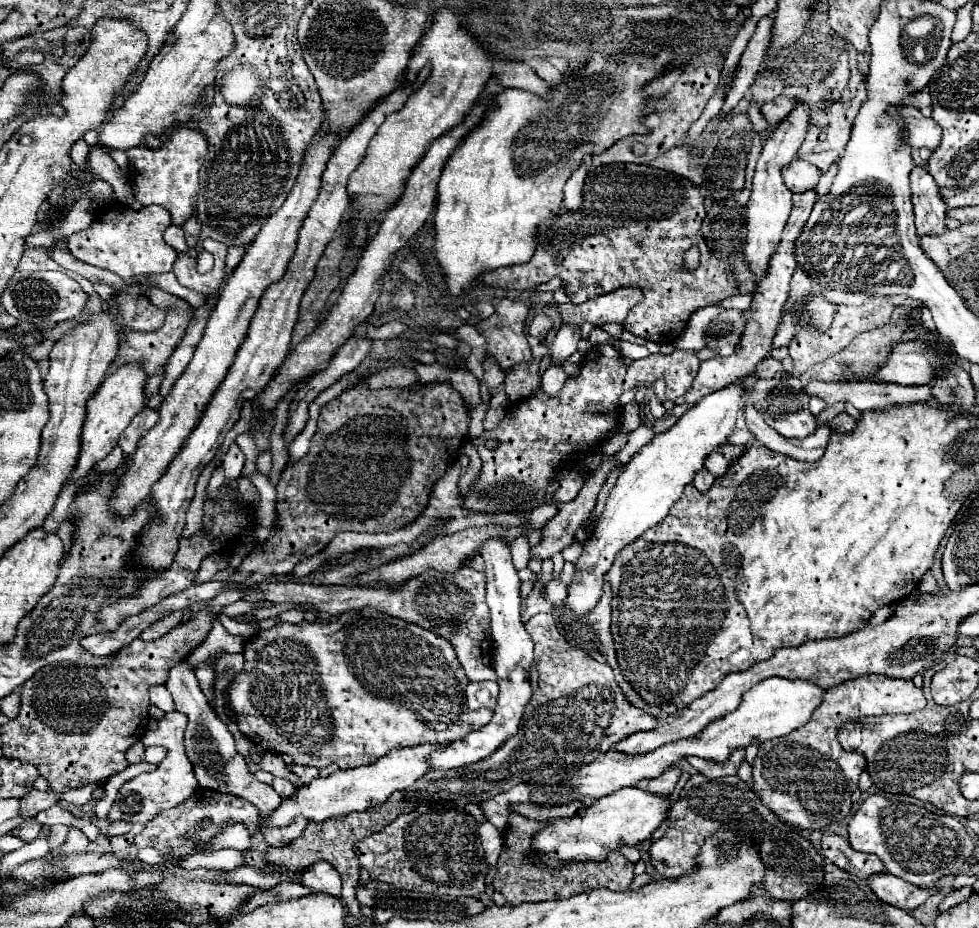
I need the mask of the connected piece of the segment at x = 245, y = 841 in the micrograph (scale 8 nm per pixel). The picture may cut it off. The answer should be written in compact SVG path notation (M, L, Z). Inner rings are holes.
M238 823L238 825L234 825L234 827L222 829L222 831L216 835L216 839L212 841L210 849L212 849L212 851L220 851L220 849L232 847L232 849L244 851L244 849L250 849L250 845L252 845L252 835L250 835L250 831L246 831L246 827L242 827L242 825Z

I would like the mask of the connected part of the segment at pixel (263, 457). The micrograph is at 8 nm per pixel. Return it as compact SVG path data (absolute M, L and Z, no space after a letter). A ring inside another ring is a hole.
M269 449L260 453L256 462L256 467L259 473L269 475L272 468L272 455Z

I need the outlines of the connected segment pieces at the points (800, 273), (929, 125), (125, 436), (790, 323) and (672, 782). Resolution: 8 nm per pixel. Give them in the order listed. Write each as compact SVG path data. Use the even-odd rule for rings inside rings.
M802 265L796 267L794 275L792 275L792 287L790 287L790 295L792 295L792 303L796 303L798 299L802 299L802 295L808 295L812 291L812 279L808 277L808 273L804 271Z
M910 105L896 107L896 111L904 115L904 121L908 125L908 143L912 147L926 147L934 151L940 145L942 129L938 123L934 123L934 119L926 119L916 107Z
M144 407L144 409L130 421L130 425L124 429L124 433L122 433L120 441L118 441L118 445L122 447L122 451L124 451L126 455L130 455L130 453L134 451L138 439L140 439L150 427L154 427L156 421L158 421L158 411L150 411L148 407Z
M786 313L784 315L784 327L778 329L774 341L772 341L772 347L782 347L782 345L788 345L792 341L792 337L796 335L798 327L796 327L796 319L792 317L792 313Z
M672 767L670 771L664 771L658 779L642 779L642 783L638 783L638 789L654 793L654 795L668 797L674 791L678 779L680 779L680 769Z

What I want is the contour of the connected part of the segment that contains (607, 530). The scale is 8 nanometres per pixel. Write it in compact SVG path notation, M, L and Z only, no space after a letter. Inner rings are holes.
M738 383L706 395L690 411L686 411L672 429L656 435L624 465L606 499L606 507L596 521L594 533L582 545L574 579L568 585L568 597L564 605L570 607L574 615L572 621L596 607L602 597L604 575L612 567L618 553L668 515L670 507L680 499L684 487L690 485L694 475L704 467L704 459L726 443L734 431L740 399L742 387Z

